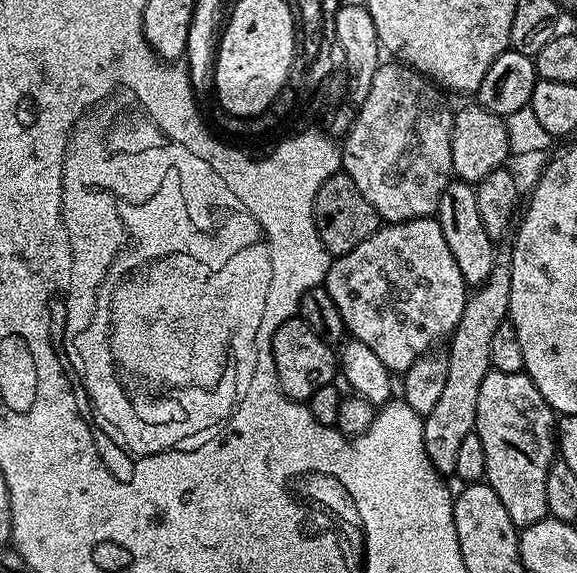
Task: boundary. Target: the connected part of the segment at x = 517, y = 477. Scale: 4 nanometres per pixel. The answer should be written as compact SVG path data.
M493 370L486 374L486 378L482 378L482 387L478 390L478 414L476 415L474 431L478 434L478 438L482 438L482 450L486 450L486 470L484 471L486 483L494 490L494 494L498 494L502 506L506 506L506 514L510 514L510 522L514 522L517 529L534 526L534 522L543 520L548 516L548 507L546 506L546 474L550 470L553 460L557 459L558 456L558 436L554 431L557 424L557 417L546 402L546 398L542 398L542 394L538 394L538 386L534 386L532 379L524 372L497 372Z

